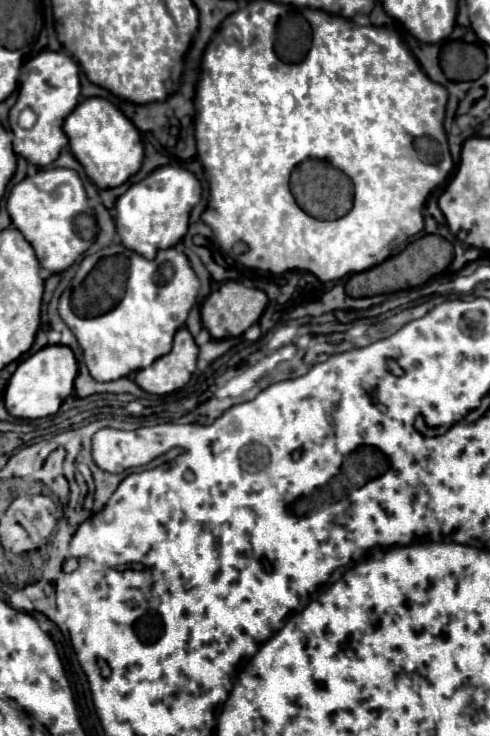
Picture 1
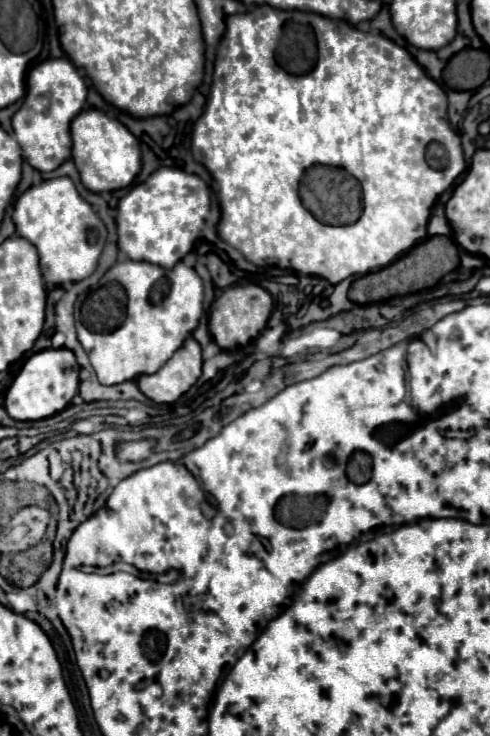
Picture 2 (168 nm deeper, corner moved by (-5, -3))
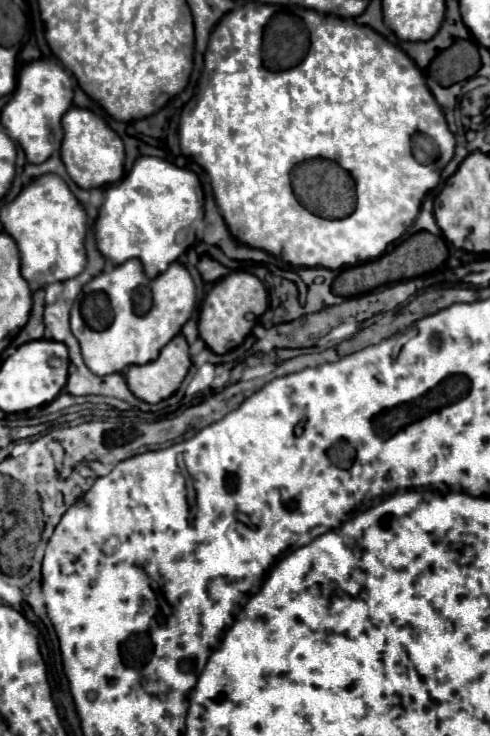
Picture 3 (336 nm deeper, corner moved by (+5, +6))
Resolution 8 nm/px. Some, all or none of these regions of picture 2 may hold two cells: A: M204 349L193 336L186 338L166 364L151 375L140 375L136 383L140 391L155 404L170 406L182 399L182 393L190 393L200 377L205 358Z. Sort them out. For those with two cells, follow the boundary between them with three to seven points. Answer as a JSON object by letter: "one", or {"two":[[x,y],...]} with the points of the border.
{"A":"one"}

